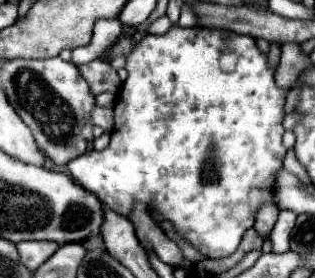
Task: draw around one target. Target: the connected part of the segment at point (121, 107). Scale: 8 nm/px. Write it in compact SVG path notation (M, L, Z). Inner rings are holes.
M171 27L165 35L145 35L137 47L129 53L127 57L127 65L125 65L129 77L127 81L121 85L117 103L115 103L115 127L111 133L111 143L107 149L103 151L91 151L91 153L83 153L77 159L73 159L67 167L71 177L83 185L85 189L97 193L97 197L115 213L119 215L129 215L131 205L135 201L143 201L147 205L153 205L155 213L167 217L175 229L187 239L191 241L191 245L195 245L205 257L211 259L221 259L227 257L231 253L235 253L235 249L241 243L243 233L253 225L253 215L259 209L259 205L263 203L271 203L271 187L273 187L273 173L277 173L283 165L285 153L287 149L281 143L281 133L283 133L283 105L285 105L285 97L287 93L281 91L275 85L275 71L271 71L267 67L267 57L261 55L261 51L255 45L255 39L249 35L237 35L237 33L229 33L225 29L183 29L183 27Z

